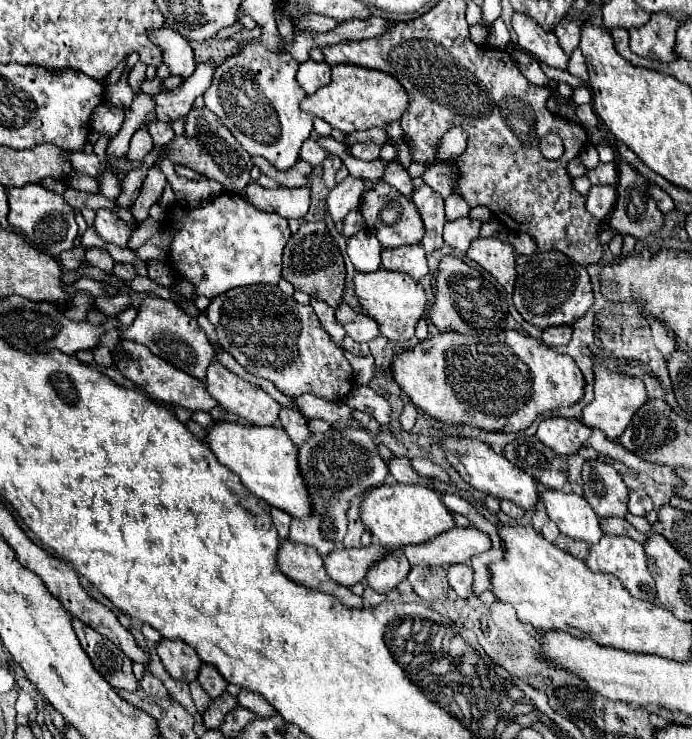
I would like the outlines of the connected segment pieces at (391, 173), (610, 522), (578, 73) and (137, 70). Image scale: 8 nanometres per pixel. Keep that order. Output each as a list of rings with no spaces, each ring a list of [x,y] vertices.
[[[390,162],[388,166],[386,166],[386,172],[384,172],[384,178],[382,178],[384,182],[388,182],[390,186],[394,186],[400,194],[404,194],[406,198],[410,198],[412,196],[412,190],[408,190],[410,188],[410,176],[408,176],[408,172],[406,172],[406,168],[402,166],[402,164],[398,164],[398,162]]]
[[[600,518],[602,530],[606,534],[618,534],[618,524],[628,524],[626,518]]]
[[[580,50],[572,52],[572,58],[568,62],[568,72],[576,78],[580,78],[582,82],[588,82],[588,68],[586,68],[586,62],[584,62],[584,56]]]
[[[138,62],[130,72],[128,72],[128,82],[130,82],[130,86],[132,88],[140,88],[140,82],[142,80],[146,80],[146,76],[144,76],[144,70],[146,70],[146,66],[142,64],[142,62]]]

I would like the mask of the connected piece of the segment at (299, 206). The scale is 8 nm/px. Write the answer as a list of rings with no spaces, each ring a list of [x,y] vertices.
[[[254,182],[248,184],[248,188],[244,188],[240,192],[242,198],[246,198],[252,206],[264,210],[264,212],[276,212],[284,218],[304,218],[304,214],[308,212],[310,206],[310,188],[302,186],[302,188],[258,188],[254,190]]]

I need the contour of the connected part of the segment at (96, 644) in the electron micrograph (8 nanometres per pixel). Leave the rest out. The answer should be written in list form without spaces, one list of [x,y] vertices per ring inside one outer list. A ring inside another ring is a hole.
[[[74,620],[74,630],[94,668],[112,688],[126,692],[134,692],[138,688],[138,680],[132,674],[132,660],[120,648],[116,648],[114,642],[80,620]]]

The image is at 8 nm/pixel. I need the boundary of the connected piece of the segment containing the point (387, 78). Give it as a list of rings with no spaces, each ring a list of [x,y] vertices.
[[[338,64],[332,68],[332,82],[306,96],[300,102],[300,108],[318,118],[324,118],[332,128],[340,128],[342,132],[356,132],[370,130],[374,126],[386,128],[390,122],[400,120],[408,108],[408,94],[392,74],[354,64]]]

